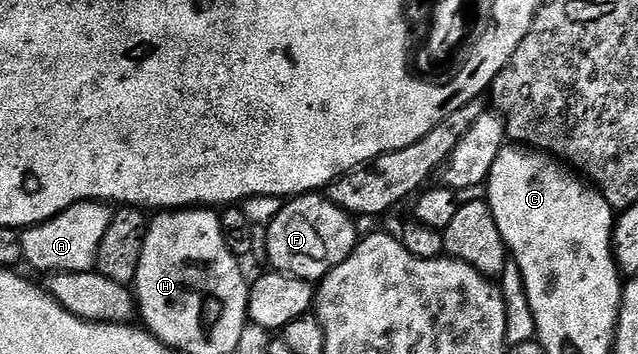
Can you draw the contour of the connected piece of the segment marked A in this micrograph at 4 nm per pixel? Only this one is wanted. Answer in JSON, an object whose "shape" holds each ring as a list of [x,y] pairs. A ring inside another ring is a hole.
{"shape":[[[77,203],[64,209],[56,217],[38,223],[35,227],[27,227],[21,232],[22,258],[31,263],[41,273],[55,271],[93,271],[96,267],[96,253],[100,249],[100,240],[104,237],[108,225],[112,221],[114,211],[105,203]]]}

